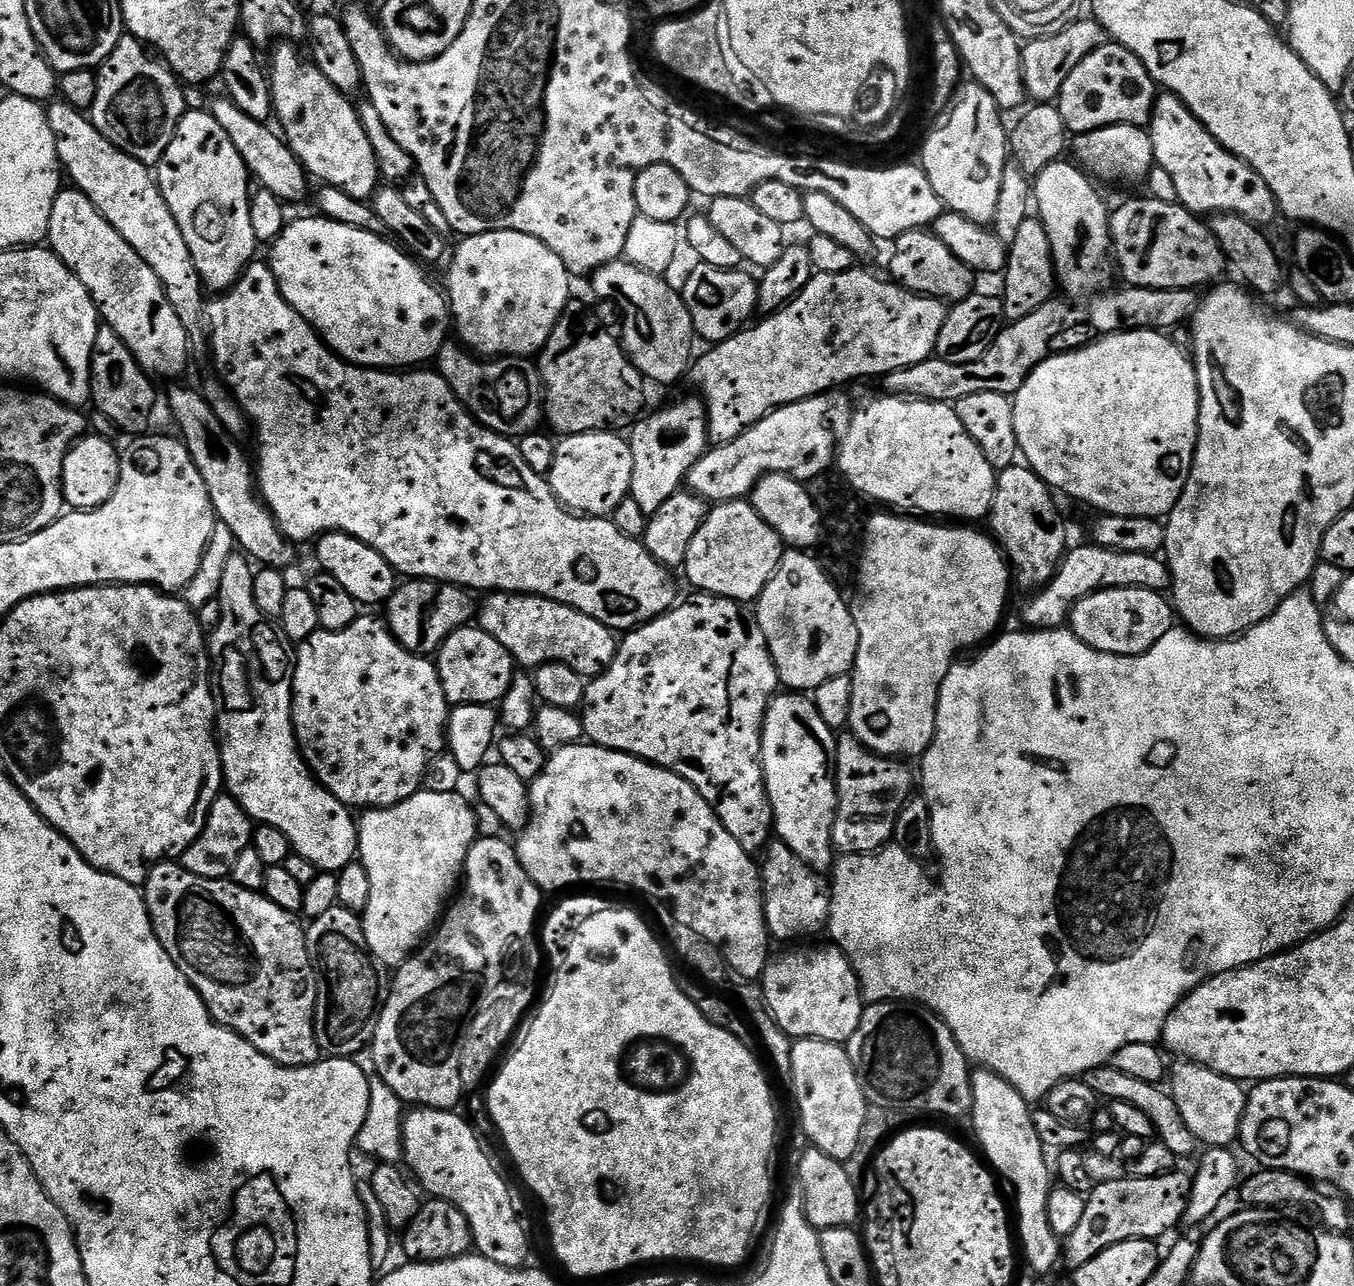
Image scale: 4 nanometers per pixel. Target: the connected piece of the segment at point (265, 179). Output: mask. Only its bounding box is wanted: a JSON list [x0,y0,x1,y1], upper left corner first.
[210,98,309,202]

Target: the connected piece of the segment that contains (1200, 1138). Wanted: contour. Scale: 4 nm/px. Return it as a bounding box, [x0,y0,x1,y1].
[1170,1058,1248,1148]

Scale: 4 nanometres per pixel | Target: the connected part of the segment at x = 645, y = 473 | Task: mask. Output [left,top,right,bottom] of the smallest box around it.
[630,399,710,517]

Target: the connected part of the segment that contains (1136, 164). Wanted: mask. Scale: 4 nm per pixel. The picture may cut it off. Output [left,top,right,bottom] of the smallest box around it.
[1071,124,1154,184]

